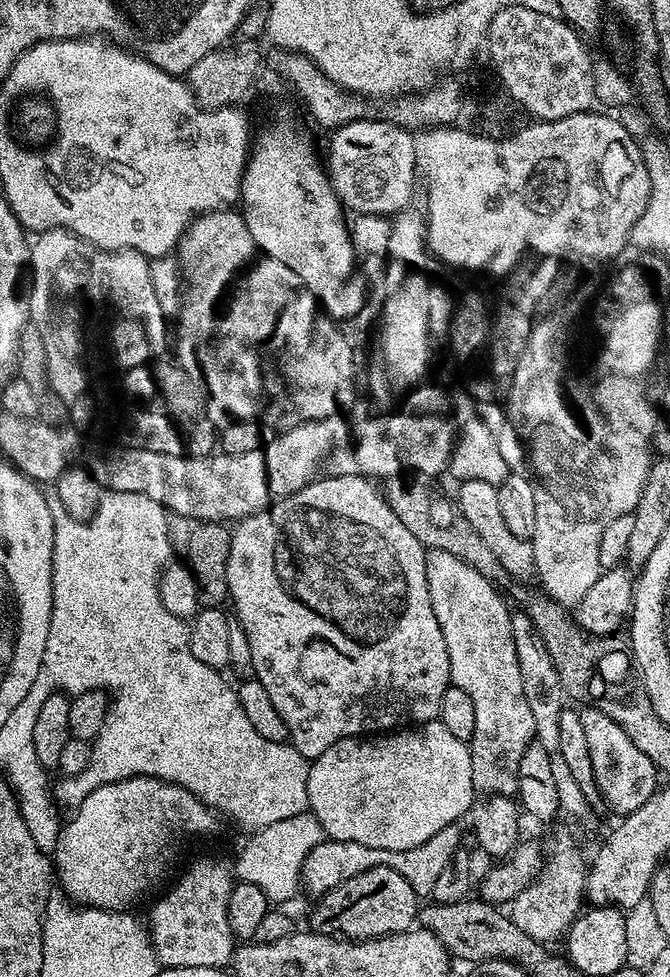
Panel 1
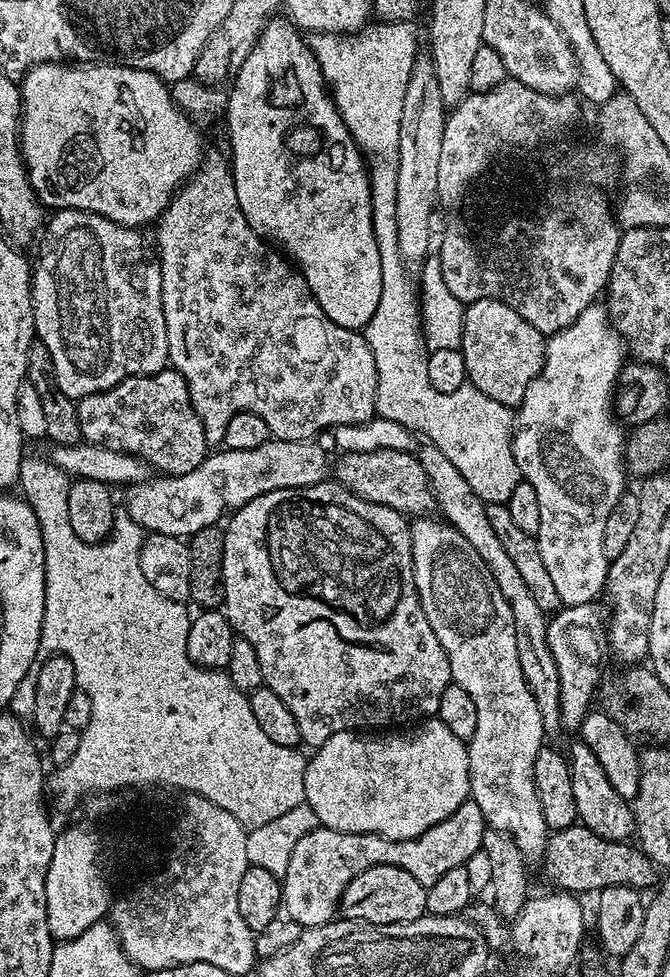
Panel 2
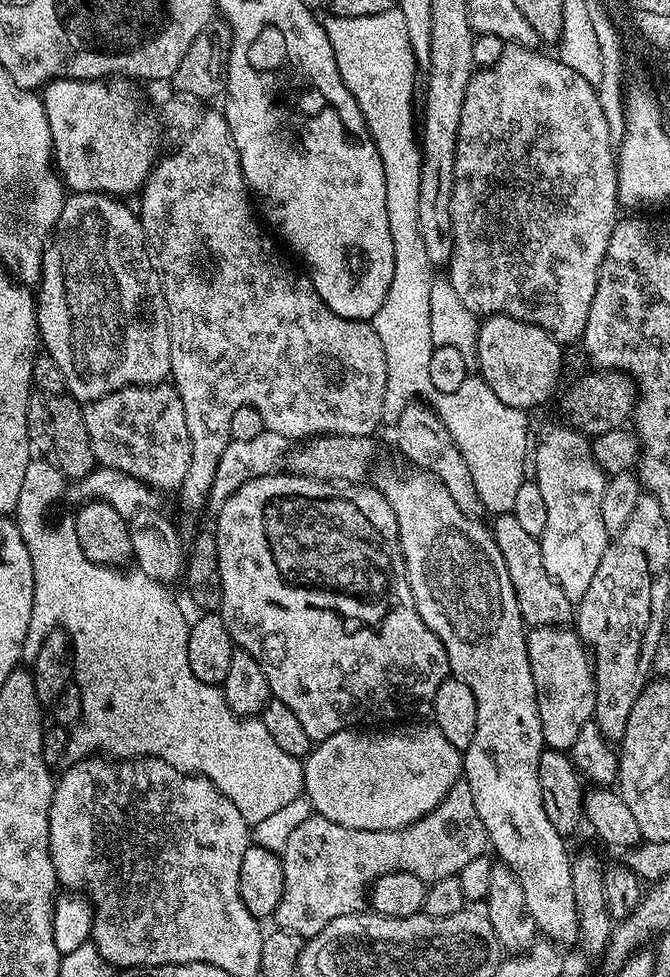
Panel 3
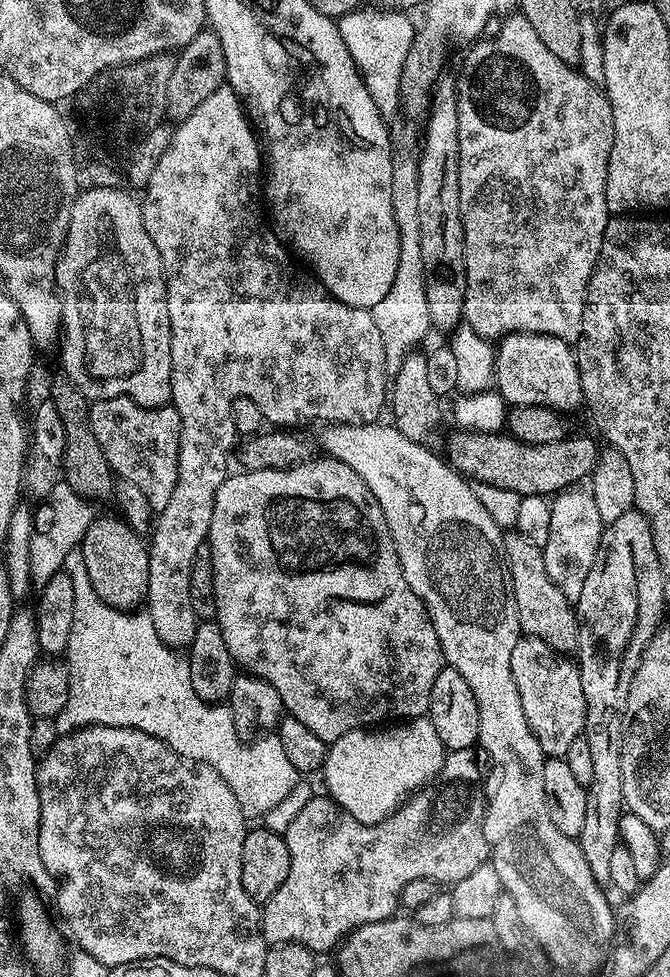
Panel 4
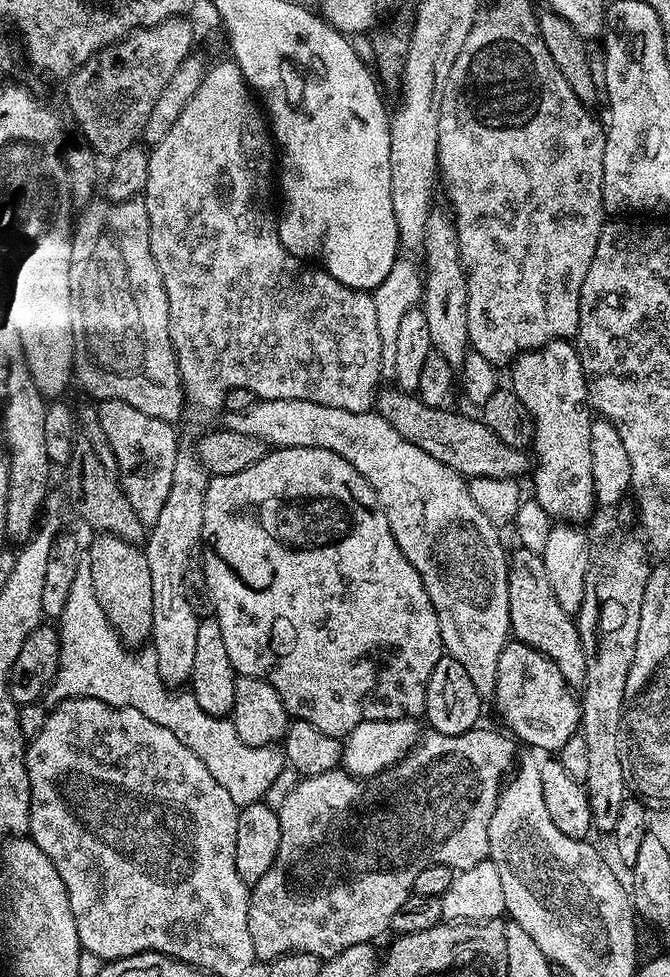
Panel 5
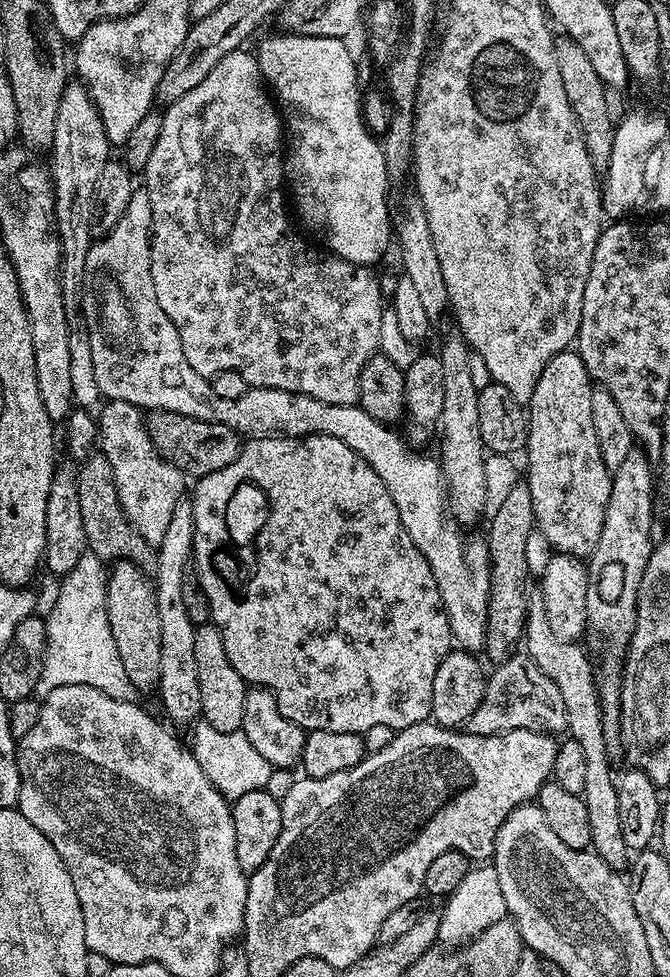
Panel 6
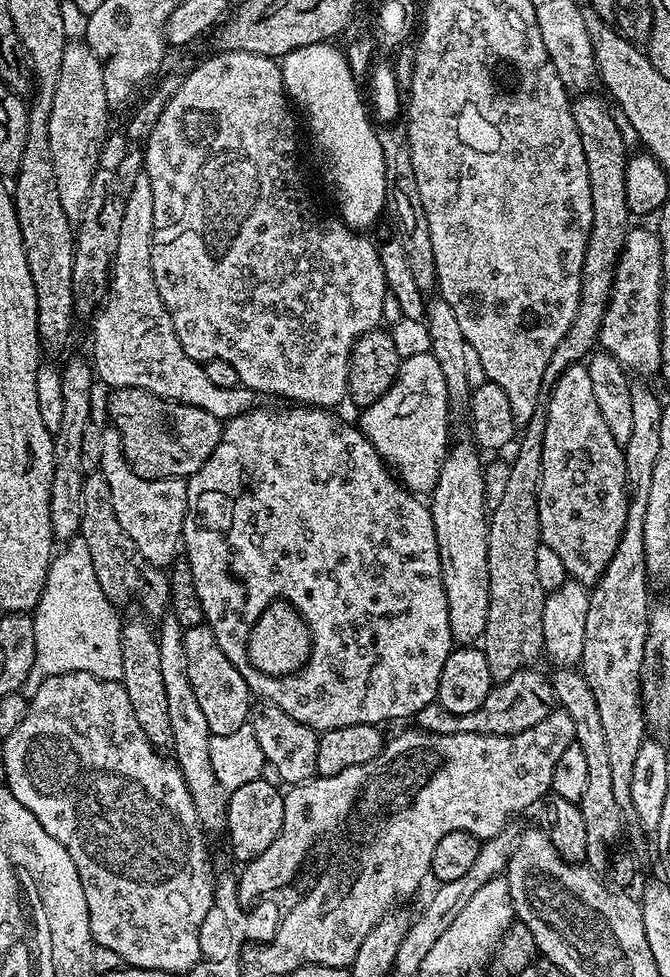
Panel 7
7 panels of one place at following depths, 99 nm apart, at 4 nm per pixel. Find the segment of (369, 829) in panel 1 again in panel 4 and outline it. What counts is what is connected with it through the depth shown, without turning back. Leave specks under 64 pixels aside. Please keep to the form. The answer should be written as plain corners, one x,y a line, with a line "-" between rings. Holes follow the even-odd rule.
412,718
395,726
355,728
328,744
323,791
359,824
377,824
440,773
445,755
442,738
427,718

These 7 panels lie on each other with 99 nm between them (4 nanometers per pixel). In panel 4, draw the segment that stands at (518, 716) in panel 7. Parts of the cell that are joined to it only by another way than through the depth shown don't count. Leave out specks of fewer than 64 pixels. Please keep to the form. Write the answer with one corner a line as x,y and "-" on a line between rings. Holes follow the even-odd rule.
521,635
510,657
510,674
514,674
514,686
518,686
518,698
522,698
522,714
526,714
545,757
563,758
574,738
582,735
586,722
579,663
571,655
554,651
542,638

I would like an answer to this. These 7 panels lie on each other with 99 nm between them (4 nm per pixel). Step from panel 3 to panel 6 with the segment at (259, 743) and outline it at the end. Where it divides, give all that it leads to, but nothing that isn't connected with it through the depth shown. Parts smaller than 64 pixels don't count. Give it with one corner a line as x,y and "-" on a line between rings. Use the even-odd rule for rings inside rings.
86,551
82,554
82,558
78,558
78,566
74,566
74,570
70,570
70,574
63,577
59,581
60,593
56,596
56,601
52,604
52,609
46,612
46,650
44,651
44,665
42,666
42,674
36,683
35,699
44,701
50,694
50,690
54,690
58,686
78,686
85,684
86,686
94,686
94,690
102,690
102,694
110,694
110,698
118,698
119,700
135,701
138,696
138,689
132,685
130,678
126,678
126,669
122,666
122,658
118,658
118,646
114,646
114,634
110,634
110,622
106,614
106,606
104,605
104,595
106,594
106,586
108,585
108,572
106,571
105,561
99,560
94,553
-
203,722
197,723
191,732
190,747
194,758
198,766
202,766
206,778
210,778
210,782
223,794
225,800
231,802
242,798
242,794
250,794
250,790
269,787
268,783
274,775
272,764
266,762
266,758
262,758
262,754
258,754
254,746
250,746
243,732
214,730
214,726

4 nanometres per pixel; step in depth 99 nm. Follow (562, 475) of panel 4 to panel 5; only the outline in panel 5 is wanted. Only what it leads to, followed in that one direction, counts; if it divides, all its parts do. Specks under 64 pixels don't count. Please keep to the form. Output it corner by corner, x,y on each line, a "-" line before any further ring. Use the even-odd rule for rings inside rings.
384,386
377,391
374,408
382,419
386,422
390,422
390,426
394,426
394,430
398,430
398,434
402,434
402,438
406,438
406,442
414,442
414,446
418,446
418,450
426,450
426,454
430,454
430,458
438,458
438,462
450,466
451,469
467,479
517,479
520,478
520,475
522,475
527,468
529,471
529,455
519,448
506,446
506,444
498,438
498,434
494,434
494,430
490,430
484,424
483,419
476,418
476,420
471,420
470,417
459,416
456,412
433,410
421,402
419,395
401,392
400,389
395,386
389,386
389,388

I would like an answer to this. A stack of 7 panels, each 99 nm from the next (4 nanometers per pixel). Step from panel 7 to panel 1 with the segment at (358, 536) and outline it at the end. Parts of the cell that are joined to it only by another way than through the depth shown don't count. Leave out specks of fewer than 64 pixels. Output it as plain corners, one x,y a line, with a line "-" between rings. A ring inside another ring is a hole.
329,476
317,478
302,490
280,500
274,500
258,514
247,516
231,529
230,558
226,566
228,595
234,619
242,626
250,642
250,658
254,658
252,676
266,686
282,722
286,722
288,740
311,762
316,760
334,742
351,736
387,734
405,726
427,724
440,715
442,694
452,684
450,654
446,654
446,638
442,638
442,626
434,618
434,606
430,606
430,590
426,586
426,549
423,544
402,526
402,521
384,500
383,491
376,488
367,476

